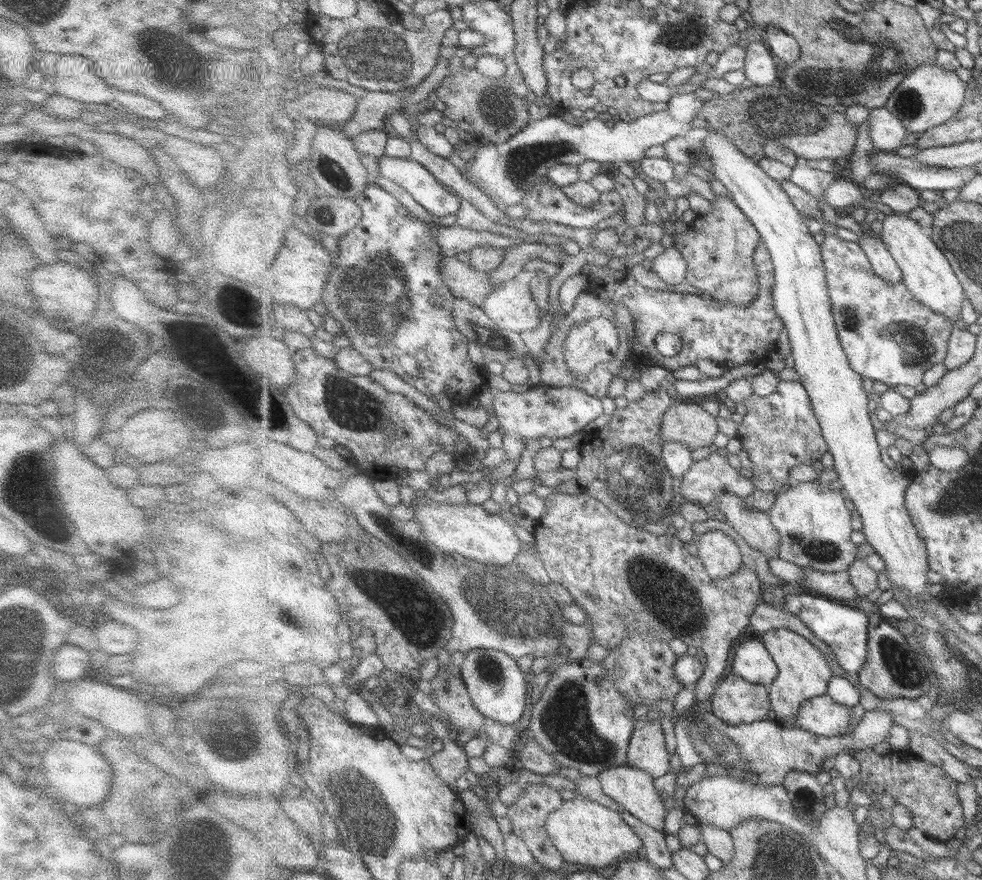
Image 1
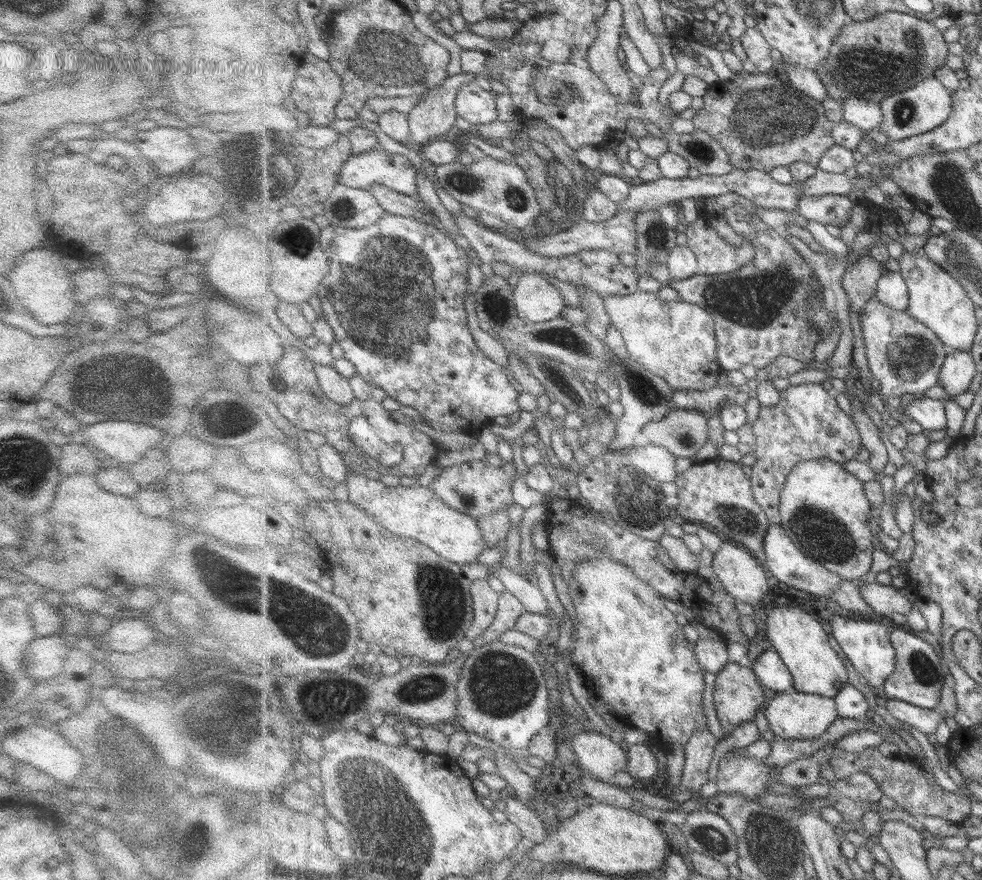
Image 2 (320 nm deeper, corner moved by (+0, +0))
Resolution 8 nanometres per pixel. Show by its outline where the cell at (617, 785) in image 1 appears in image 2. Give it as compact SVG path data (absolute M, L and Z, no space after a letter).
M581 732L570 742L577 756L578 767L593 778L611 783L617 772L625 772L628 752L607 733Z

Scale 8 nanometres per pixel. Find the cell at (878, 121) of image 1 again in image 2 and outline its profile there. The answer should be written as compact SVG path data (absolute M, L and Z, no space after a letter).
M849 97L842 100L844 120L861 128L861 130L880 130L884 114L880 102L869 99Z

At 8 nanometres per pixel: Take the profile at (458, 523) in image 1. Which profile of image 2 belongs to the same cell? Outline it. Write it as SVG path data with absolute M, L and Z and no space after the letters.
M354 471L348 475L346 483L349 488L349 500L368 512L397 538L417 540L458 565L477 563L477 556L485 554L488 550L487 541L477 519L445 504L434 489L426 487L425 483L407 487L385 486L376 477L367 477Z

